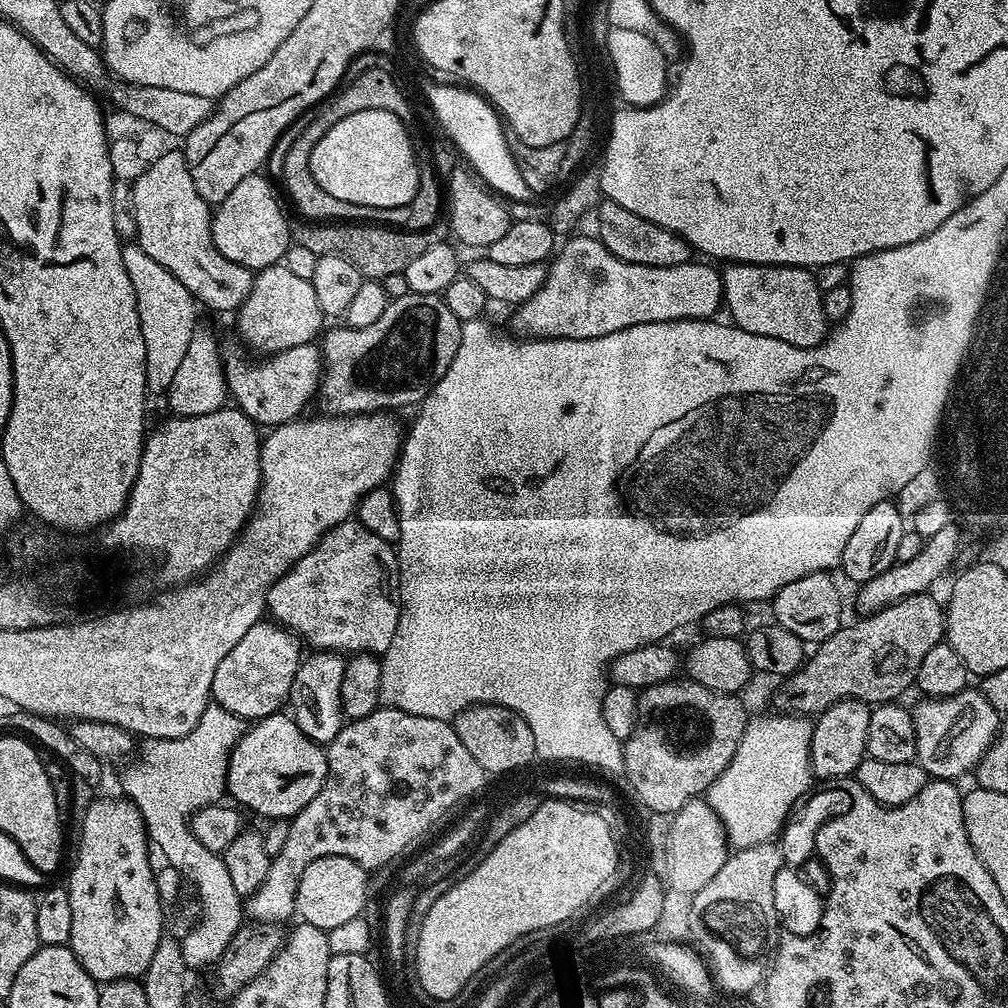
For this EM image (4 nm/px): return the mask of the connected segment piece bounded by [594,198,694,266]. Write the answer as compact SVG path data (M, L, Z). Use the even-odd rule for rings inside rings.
M607 198L601 199L594 212L599 240L622 262L634 262L642 266L682 266L693 259L694 249L678 234L658 226L654 222L646 222L646 218L638 218L638 214L630 214L626 206L618 206L618 202Z

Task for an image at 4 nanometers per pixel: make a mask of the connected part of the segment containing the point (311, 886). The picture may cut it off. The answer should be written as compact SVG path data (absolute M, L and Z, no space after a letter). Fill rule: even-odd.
M327 856L310 862L310 866L302 870L302 878L298 882L295 915L300 916L303 923L325 930L361 915L368 900L368 876L365 868L348 856Z

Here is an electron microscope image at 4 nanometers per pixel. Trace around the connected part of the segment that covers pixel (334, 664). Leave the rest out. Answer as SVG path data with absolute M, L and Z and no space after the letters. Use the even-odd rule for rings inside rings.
M316 650L308 655L301 659L298 674L294 674L294 686L290 686L287 707L298 730L302 730L306 738L310 738L315 744L327 746L346 723L346 717L340 705L342 674L346 660L338 652Z

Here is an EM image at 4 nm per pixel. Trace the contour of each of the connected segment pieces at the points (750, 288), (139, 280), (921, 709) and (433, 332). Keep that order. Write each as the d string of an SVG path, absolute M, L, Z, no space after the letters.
M729 263L721 269L723 282L723 307L728 308L731 323L735 327L746 330L750 334L758 334L762 338L778 338L778 342L786 342L790 346L802 349L816 348L828 335L830 325L825 318L822 307L823 289L811 269L802 267L784 267L781 264L748 264Z
M129 242L123 245L122 262L126 266L126 274L130 274L130 286L134 286L142 342L146 342L146 386L149 393L164 394L170 382L174 382L174 373L186 355L190 338L196 333L198 305L186 286L182 286L182 282L178 282L166 266L158 266L158 262L154 262L154 258L150 258L150 254L146 254L139 244Z
M976 686L963 688L953 696L924 698L921 701L910 712L916 739L915 761L928 771L929 777L959 781L959 776L964 776L967 772L969 775L975 769L986 750L990 750L995 742L1002 723L1001 713L990 706L984 693Z
M408 292L405 296L399 296L396 300L389 300L386 310L382 310L382 318L376 319L370 326L362 326L361 328L339 327L334 329L333 332L325 331L322 336L322 341L324 340L324 344L322 343L324 367L322 369L318 393L318 405L320 404L321 408L319 411L330 416L361 416L367 412L386 412L397 410L396 408L408 407L411 409L413 406L419 405L420 401L427 398L430 390L434 390L434 386L442 378L442 374L446 374L450 362L454 362L454 354L458 354L458 342L460 341L462 323L460 319L454 316L453 311L450 310L440 296Z

